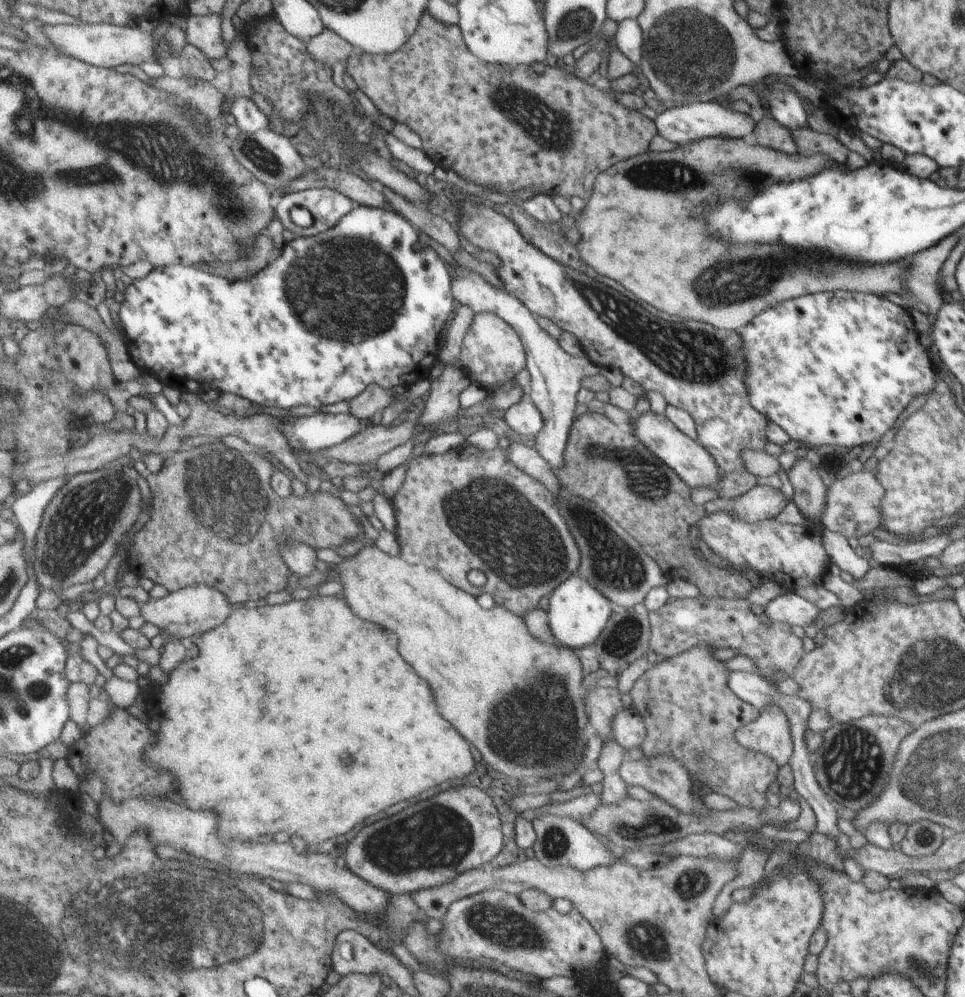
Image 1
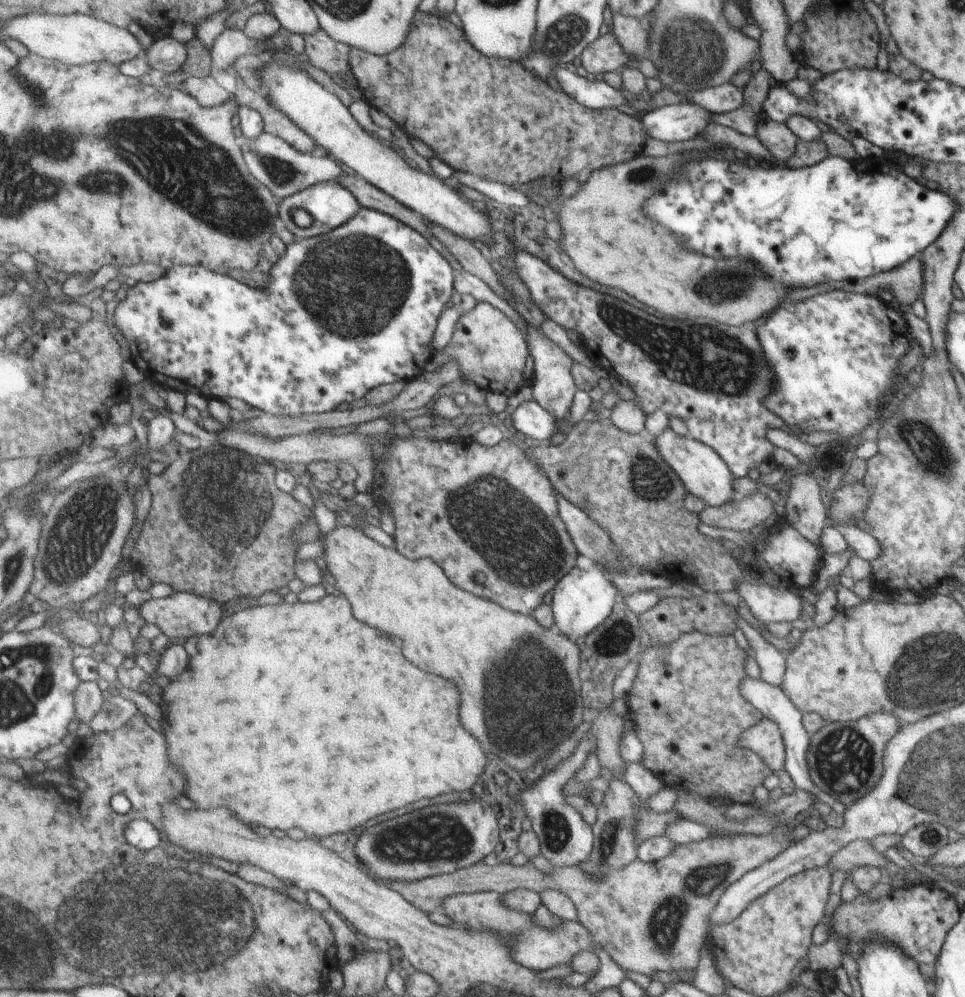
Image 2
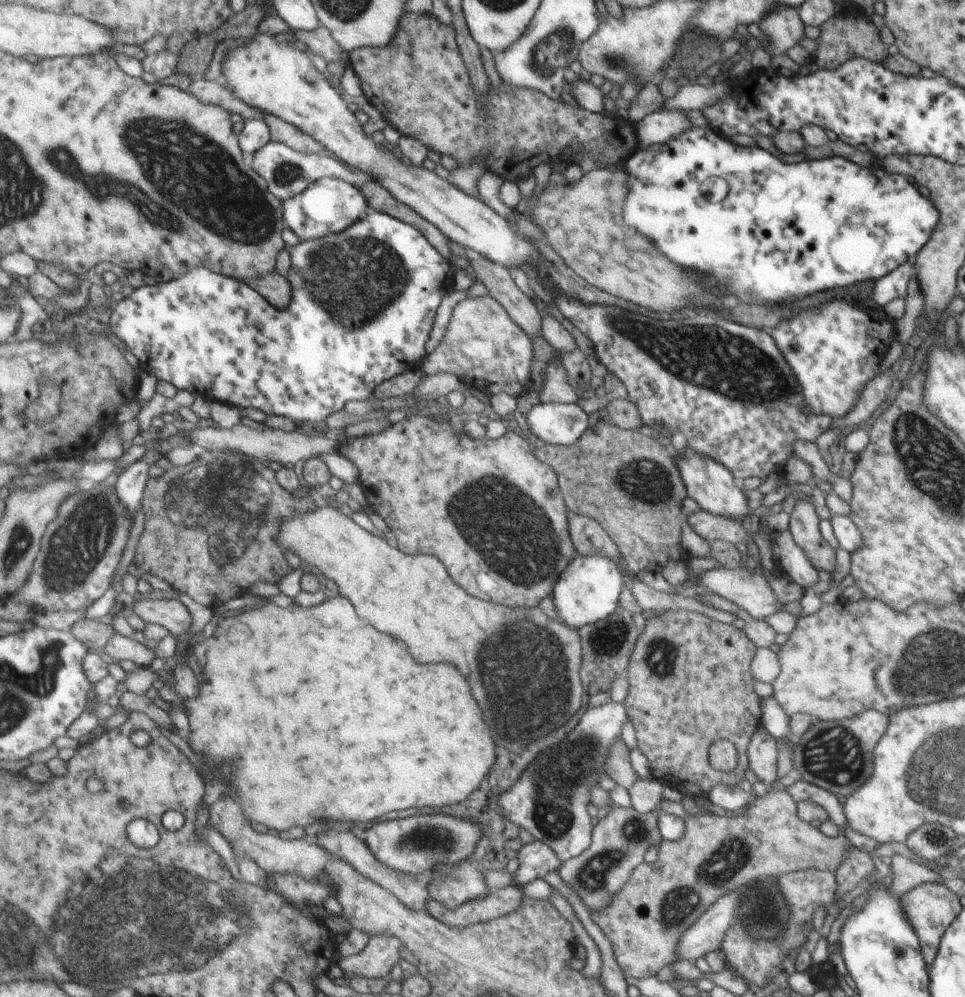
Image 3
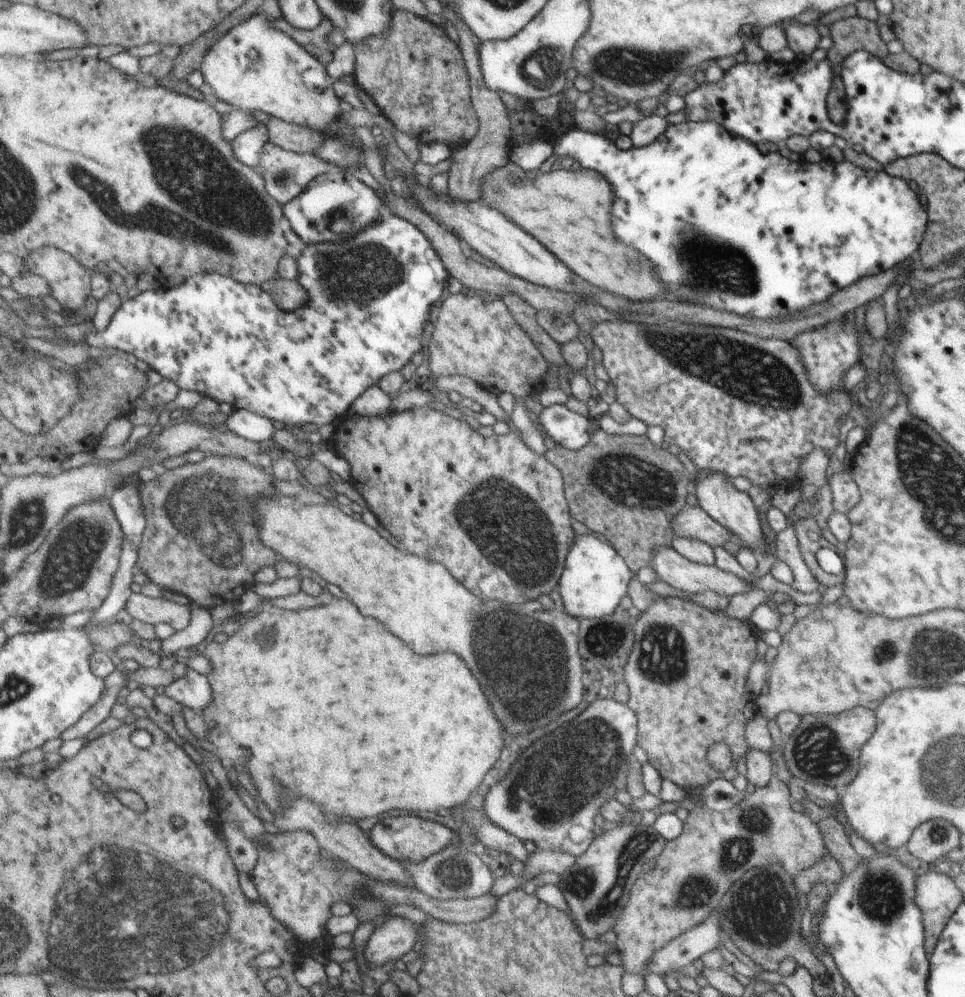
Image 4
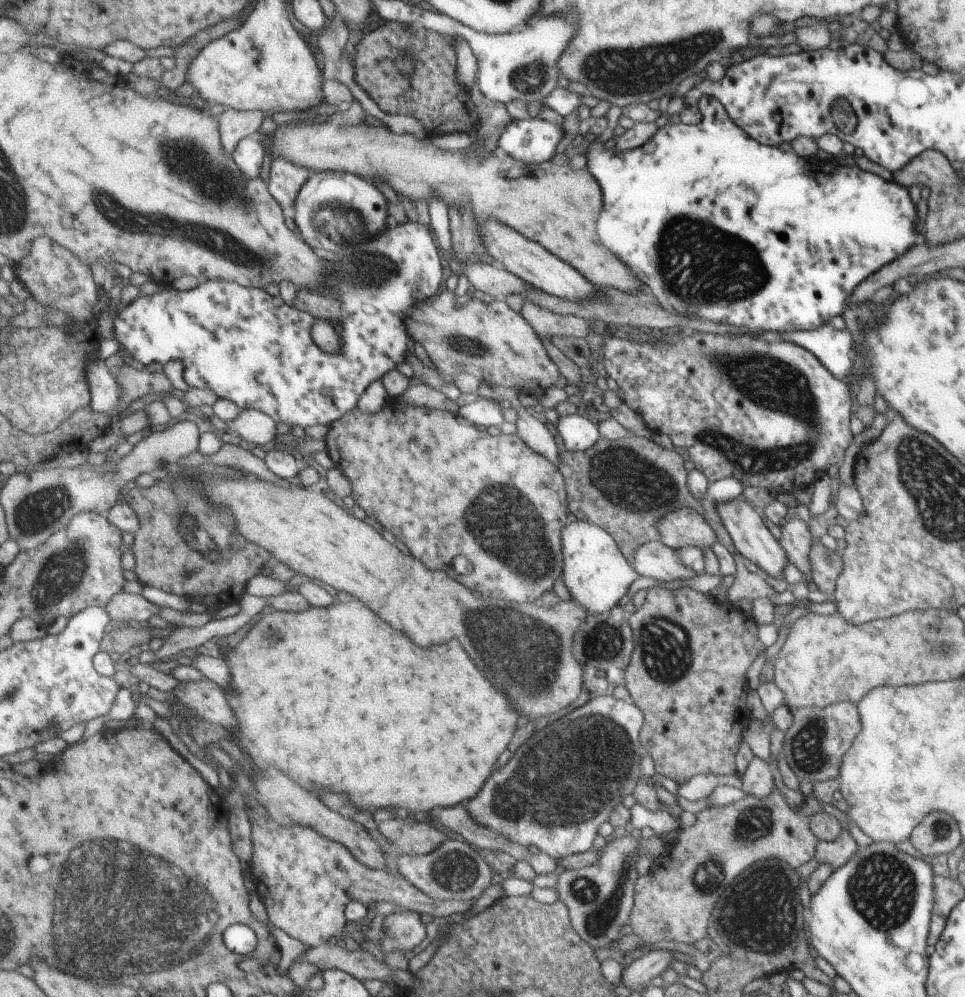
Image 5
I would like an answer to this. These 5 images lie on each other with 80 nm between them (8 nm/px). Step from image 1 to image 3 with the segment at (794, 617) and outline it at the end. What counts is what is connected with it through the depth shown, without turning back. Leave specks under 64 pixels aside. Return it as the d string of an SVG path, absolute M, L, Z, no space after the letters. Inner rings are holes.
M714 568L701 575L700 583L697 586L712 590L729 600L729 602L735 603L740 608L747 611L753 619L766 619L772 614L784 611L784 602L775 597L775 594L769 589L765 577L763 577L762 574L757 574L757 572L751 574L751 572L745 570L745 568Z

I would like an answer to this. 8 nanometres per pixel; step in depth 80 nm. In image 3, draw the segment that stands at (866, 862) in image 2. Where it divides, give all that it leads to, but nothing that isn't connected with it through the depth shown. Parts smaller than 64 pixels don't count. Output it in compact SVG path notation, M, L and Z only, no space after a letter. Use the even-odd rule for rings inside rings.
M779 778L773 782L775 788L764 796L758 792L757 801L743 816L729 818L718 815L699 815L684 818L685 832L678 841L661 840L655 862L637 863L630 870L626 881L609 898L606 907L590 912L590 919L597 924L605 938L610 940L615 962L625 976L642 979L663 972L668 964L675 964L676 947L683 933L694 926L706 911L723 894L747 881L757 878L775 877L801 869L819 869L836 873L842 858L852 848L846 837L826 837L808 822L801 821L795 811L795 803L781 784Z

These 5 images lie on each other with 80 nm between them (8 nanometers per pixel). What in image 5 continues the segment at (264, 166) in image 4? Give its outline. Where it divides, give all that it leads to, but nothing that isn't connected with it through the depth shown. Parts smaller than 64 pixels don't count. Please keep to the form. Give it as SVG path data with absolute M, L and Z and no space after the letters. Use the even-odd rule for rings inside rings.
M277 155L271 159L268 189L277 202L287 210L294 202L304 184L309 180L309 170Z

